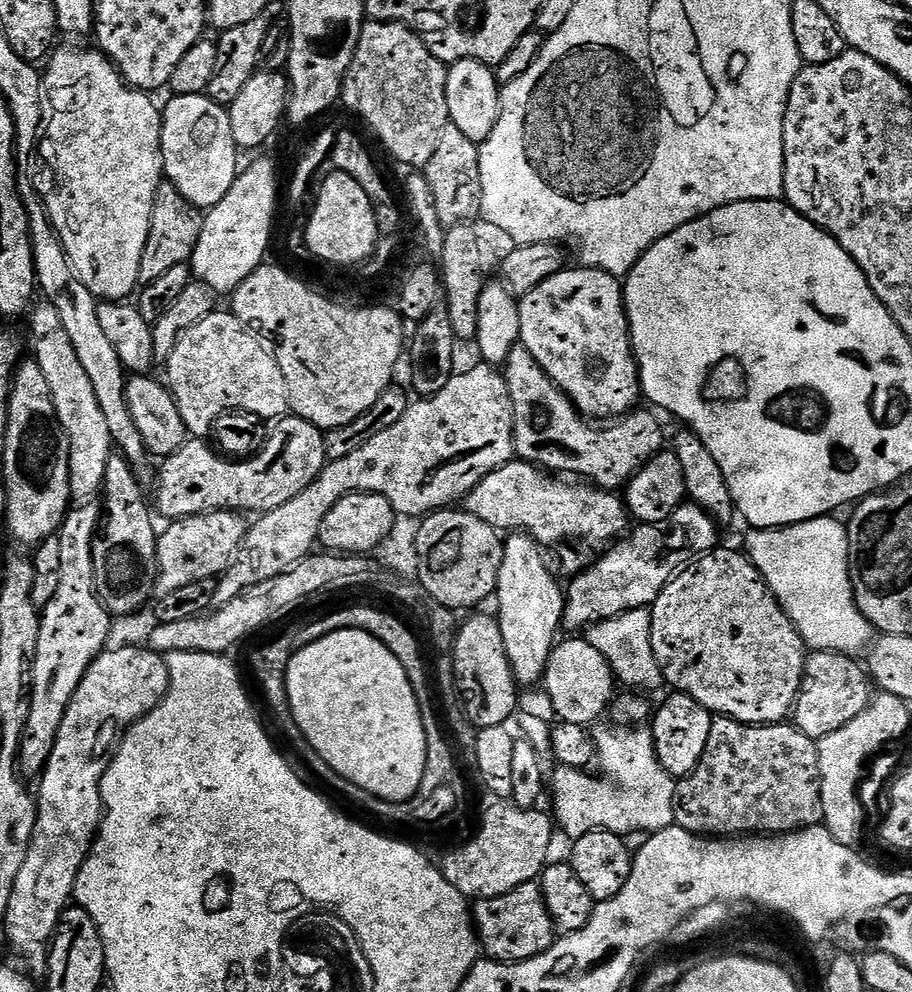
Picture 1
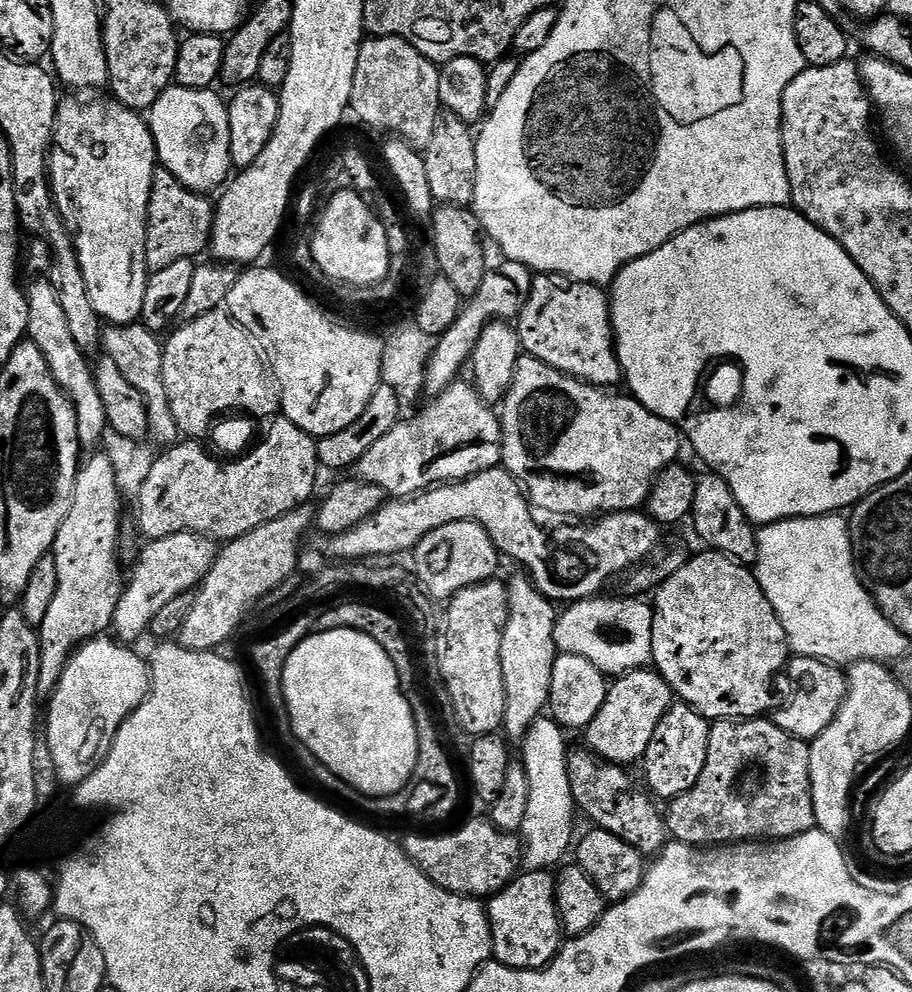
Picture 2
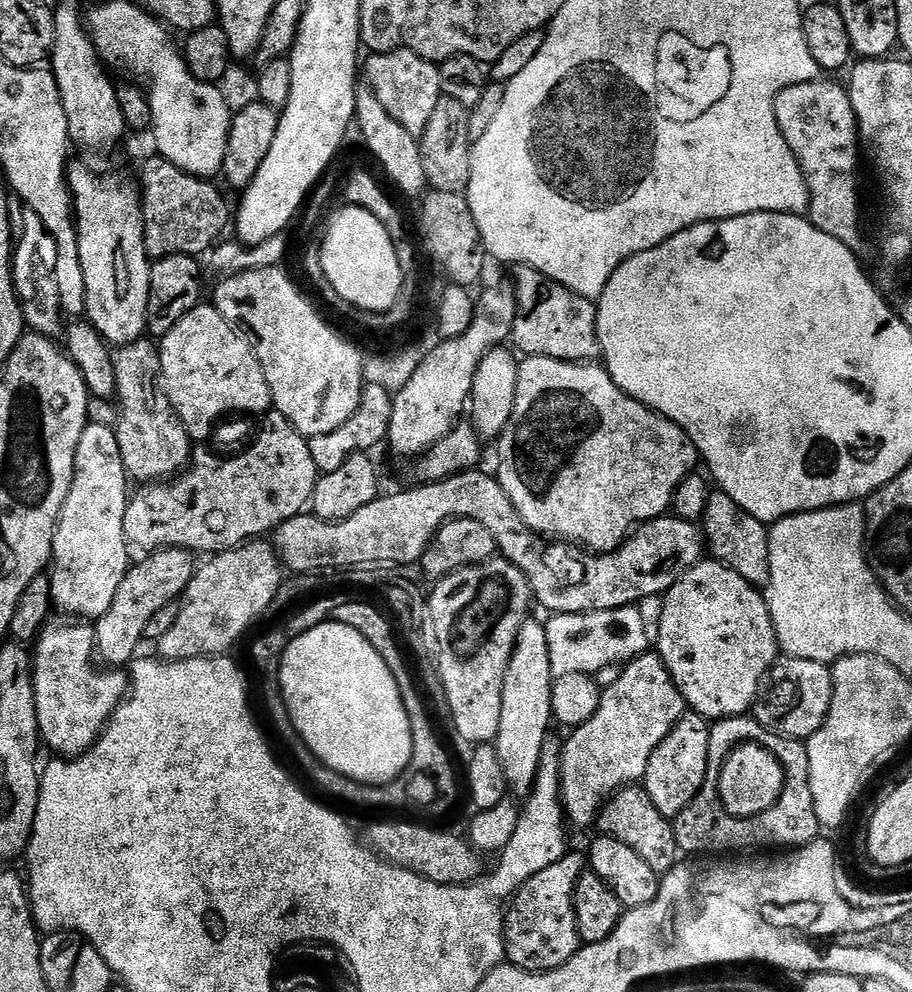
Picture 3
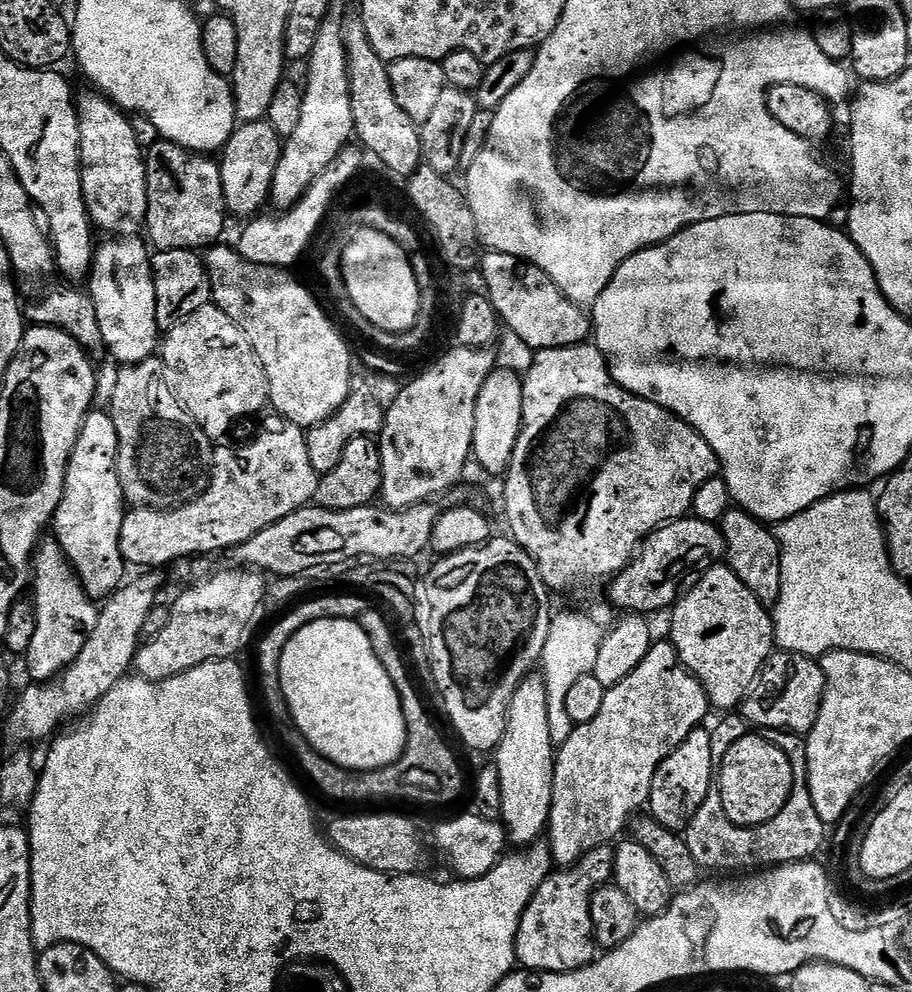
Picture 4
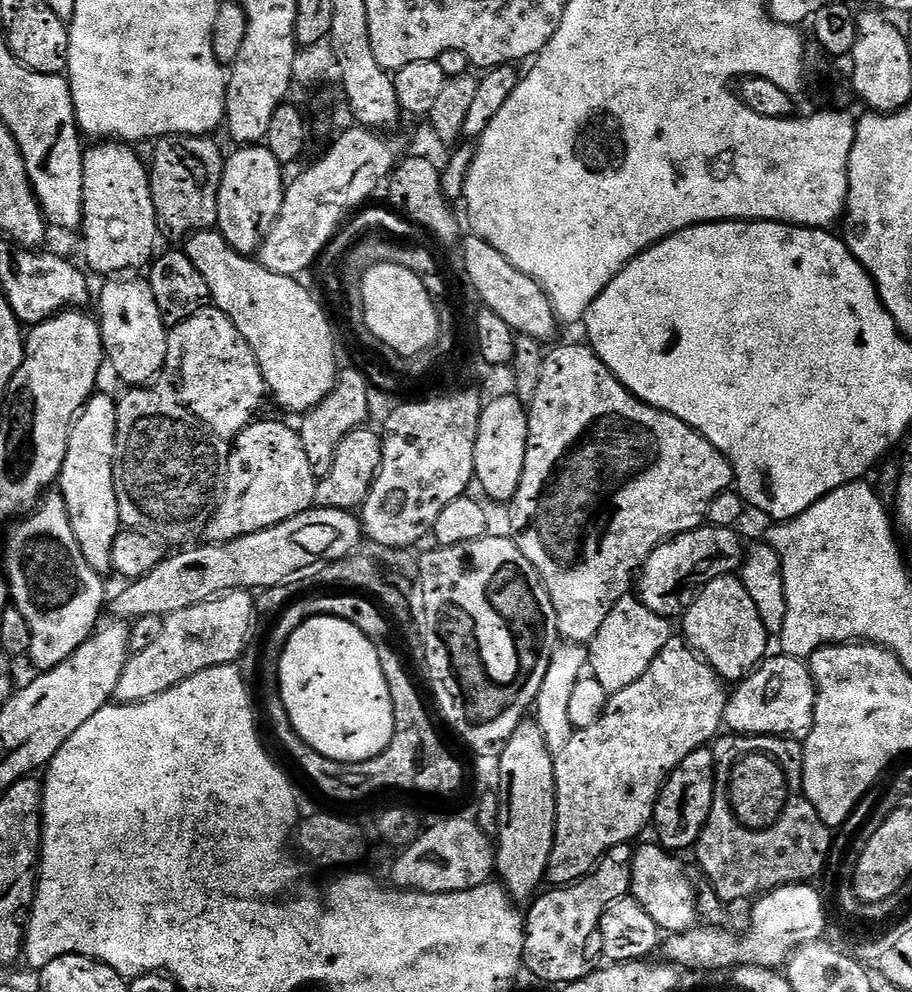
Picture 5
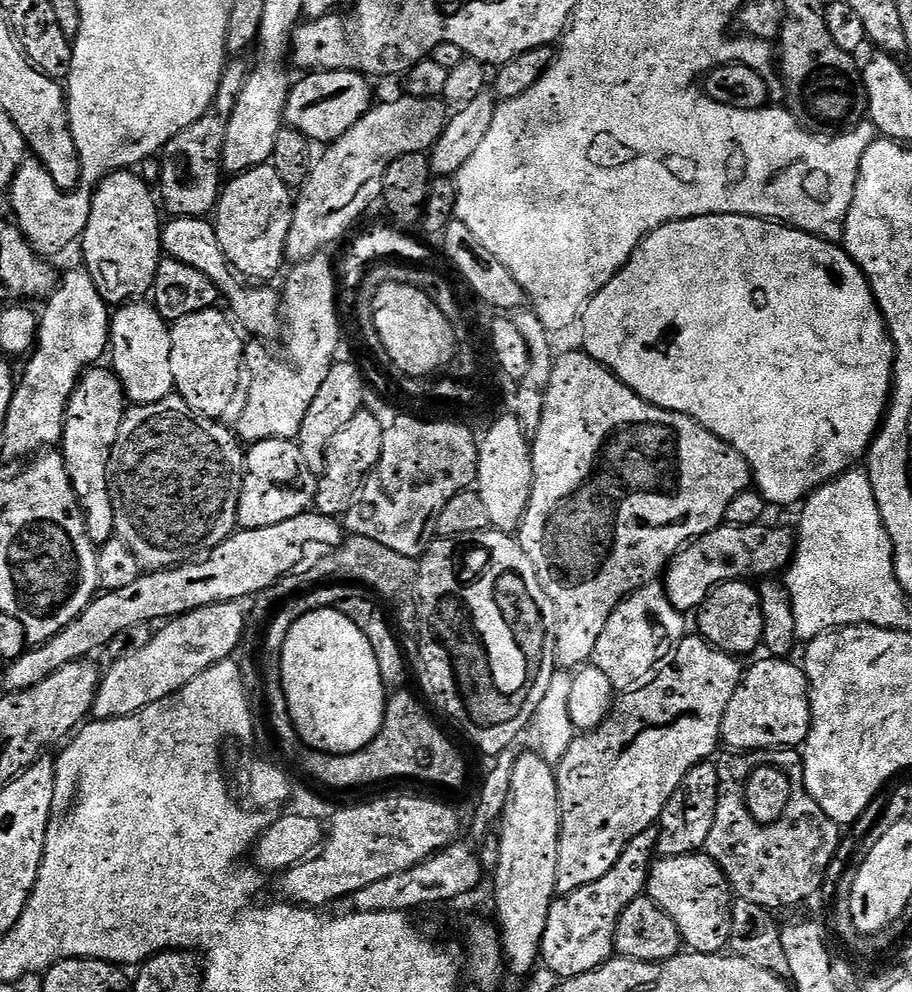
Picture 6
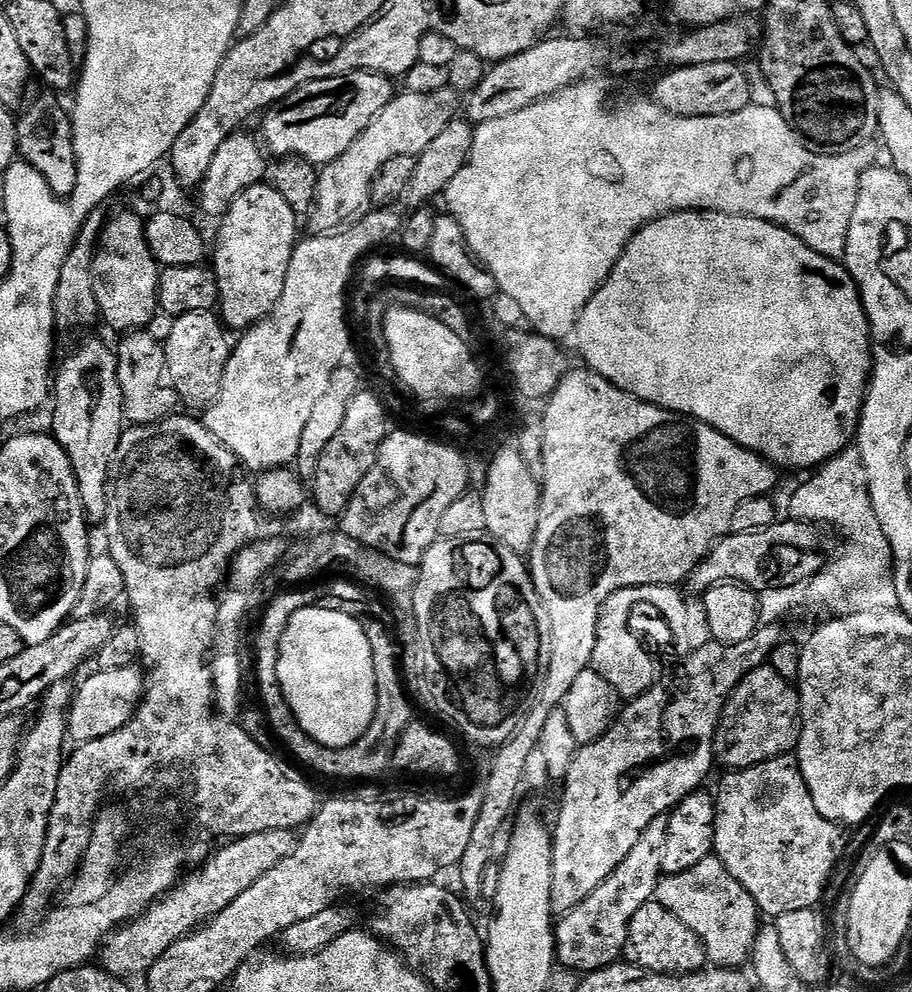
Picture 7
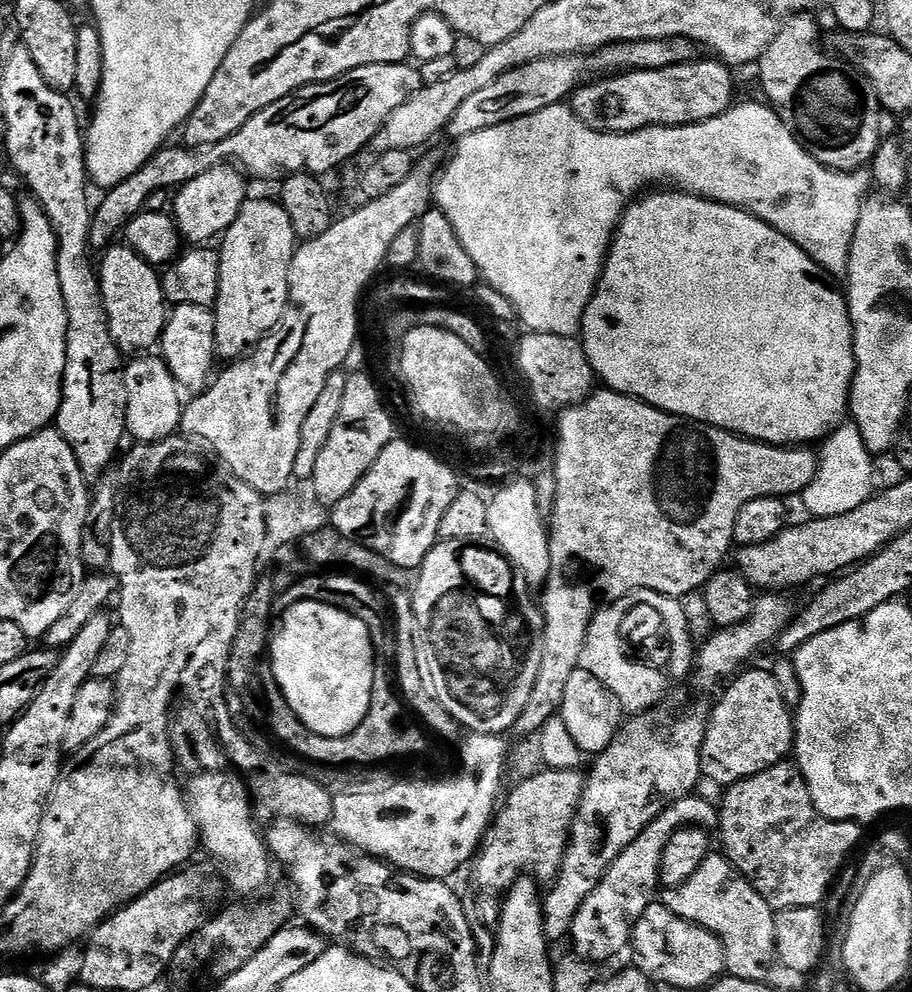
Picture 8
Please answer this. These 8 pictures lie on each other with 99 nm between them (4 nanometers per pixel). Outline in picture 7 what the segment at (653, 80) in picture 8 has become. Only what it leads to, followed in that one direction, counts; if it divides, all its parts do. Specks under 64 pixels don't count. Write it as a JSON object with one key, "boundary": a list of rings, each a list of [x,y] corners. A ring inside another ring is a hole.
{"boundary":[[[706,62],[702,66],[674,68],[663,73],[656,84],[654,99],[668,112],[676,116],[725,116],[738,114],[738,110],[749,107],[752,100],[752,84],[741,65],[730,62]]]}

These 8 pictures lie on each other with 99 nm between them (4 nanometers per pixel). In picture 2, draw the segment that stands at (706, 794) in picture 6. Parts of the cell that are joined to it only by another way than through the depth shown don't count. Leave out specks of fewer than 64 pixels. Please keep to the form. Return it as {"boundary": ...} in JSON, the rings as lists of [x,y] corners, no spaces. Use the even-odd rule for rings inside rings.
{"boundary":[[[683,702],[673,703],[672,708],[662,718],[650,746],[642,761],[646,788],[653,797],[661,796],[664,802],[670,802],[675,796],[686,794],[694,782],[702,775],[702,766],[706,766],[706,750],[710,750],[710,730],[712,724],[702,714]]]}

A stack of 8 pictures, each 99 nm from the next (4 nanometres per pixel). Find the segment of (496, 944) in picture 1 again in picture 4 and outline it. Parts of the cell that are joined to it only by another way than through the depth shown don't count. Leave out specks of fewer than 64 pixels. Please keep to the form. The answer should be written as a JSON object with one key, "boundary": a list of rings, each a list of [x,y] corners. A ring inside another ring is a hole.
{"boundary":[[[595,848],[575,864],[553,871],[538,886],[522,914],[516,935],[516,958],[521,969],[538,973],[573,972],[595,961],[598,949],[592,936],[590,902],[593,892],[612,880],[613,870],[613,849]]]}

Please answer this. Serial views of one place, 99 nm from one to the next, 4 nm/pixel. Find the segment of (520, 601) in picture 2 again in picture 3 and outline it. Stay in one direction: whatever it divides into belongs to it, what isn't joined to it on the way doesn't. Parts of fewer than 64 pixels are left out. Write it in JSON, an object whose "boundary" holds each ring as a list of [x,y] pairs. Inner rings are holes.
{"boundary":[[[526,623],[518,634],[516,649],[506,670],[506,682],[502,690],[502,726],[494,741],[498,758],[502,758],[502,770],[506,770],[509,789],[517,797],[521,796],[520,798],[532,795],[532,788],[536,785],[536,775],[542,762],[544,743],[550,738],[548,727],[553,727],[554,724],[553,683],[546,627],[543,623]]]}

